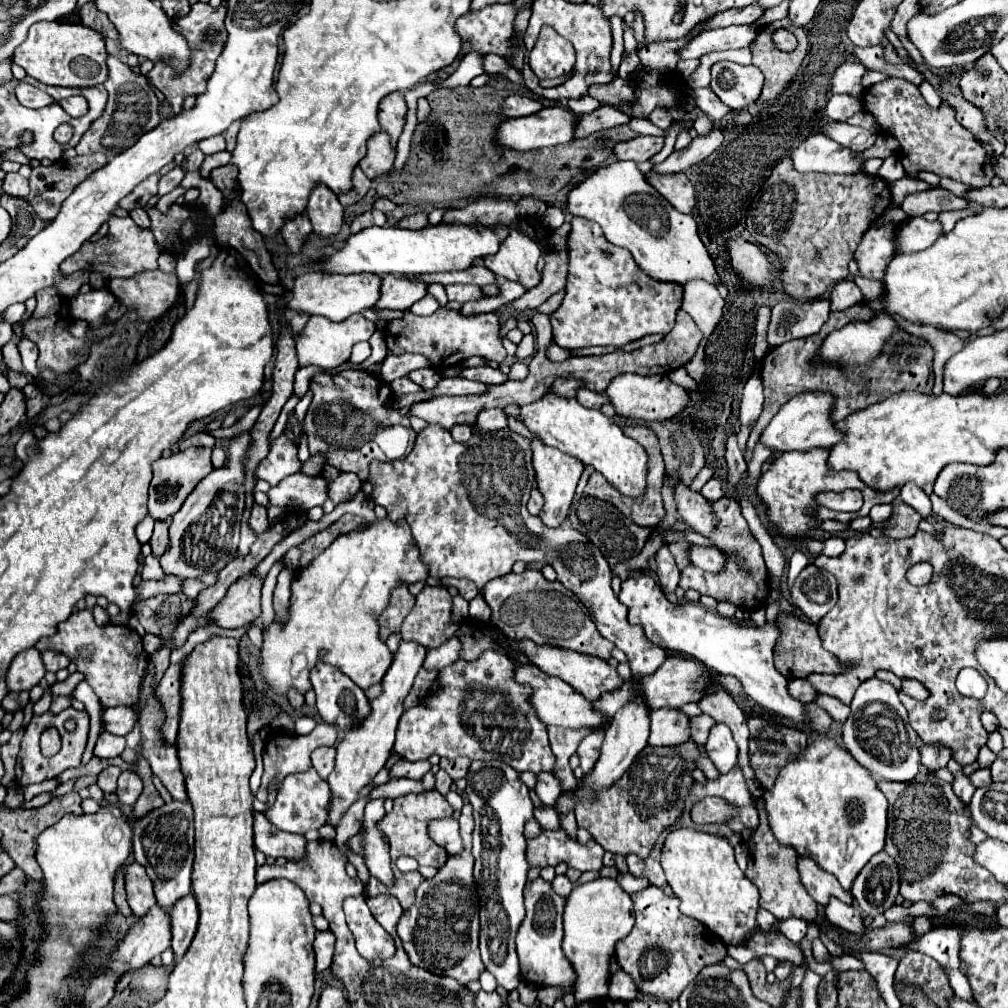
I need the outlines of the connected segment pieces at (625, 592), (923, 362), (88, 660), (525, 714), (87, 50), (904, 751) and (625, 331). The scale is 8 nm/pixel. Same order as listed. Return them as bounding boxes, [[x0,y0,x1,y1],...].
[[618,574,806,722],[744,302,934,462],[36,610,148,708],[394,650,556,772],[12,22,108,86],[842,678,920,782],[550,218,684,350]]

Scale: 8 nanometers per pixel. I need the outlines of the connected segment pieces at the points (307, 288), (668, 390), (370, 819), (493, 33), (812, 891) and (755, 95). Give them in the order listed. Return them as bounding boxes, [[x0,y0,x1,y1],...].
[[288,272,382,322],[606,374,690,422],[360,800,392,884],[456,2,525,73],[798,858,854,906],[710,62,764,110]]

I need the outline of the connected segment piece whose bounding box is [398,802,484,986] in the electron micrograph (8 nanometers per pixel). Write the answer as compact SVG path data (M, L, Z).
M464 802L460 814L460 836L464 842L464 850L448 856L446 864L436 872L434 878L424 880L416 888L414 904L404 910L398 922L398 936L404 944L404 950L410 962L428 972L436 972L436 976L450 976L462 986L472 980L478 980L484 972L484 964L478 954L478 912L480 902L476 894L474 882L474 858L472 858L472 806Z

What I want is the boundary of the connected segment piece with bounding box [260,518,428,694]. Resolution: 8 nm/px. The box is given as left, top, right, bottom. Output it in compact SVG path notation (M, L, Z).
M384 518L376 520L366 530L342 534L292 580L288 624L280 626L272 622L264 632L260 664L266 684L278 694L286 694L290 688L304 694L312 688L308 676L320 648L326 650L324 660L340 668L362 690L380 684L392 664L392 656L385 642L378 638L376 618L388 606L392 588L402 582L414 584L426 578L428 566L420 560L404 520L394 524Z

